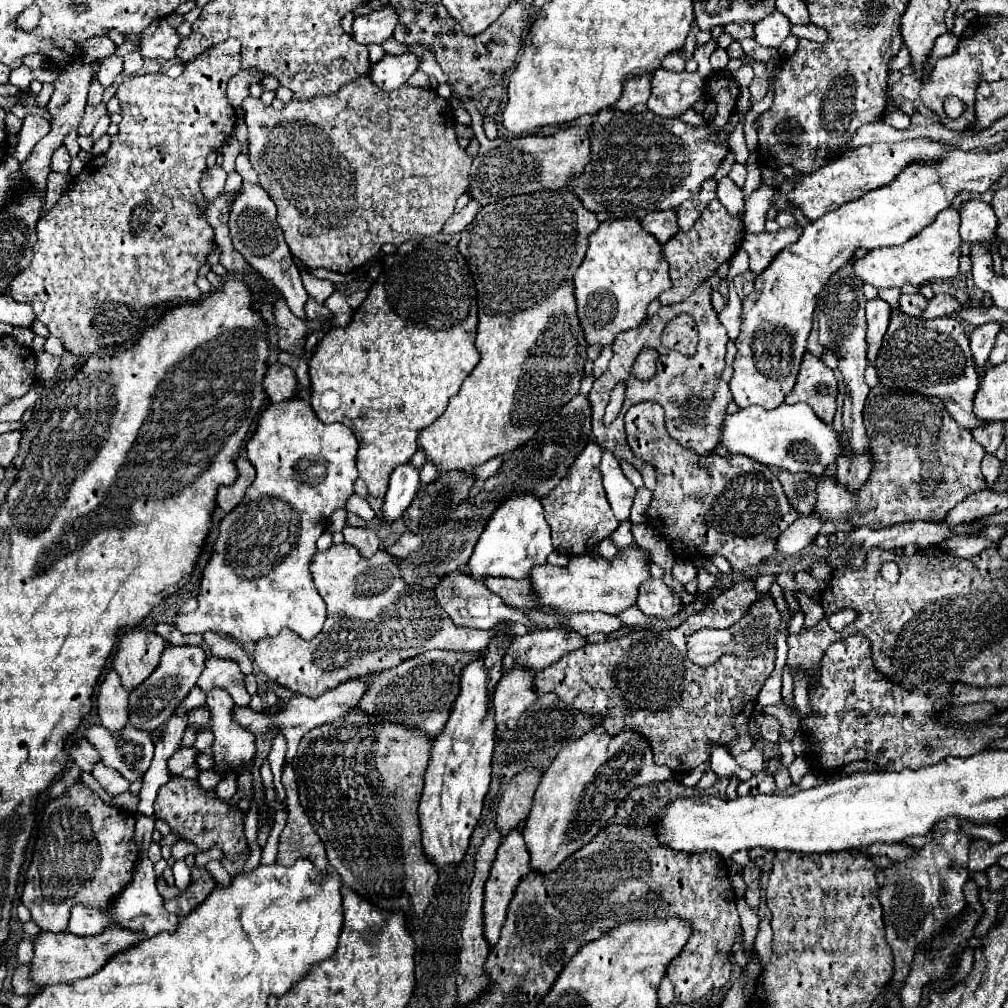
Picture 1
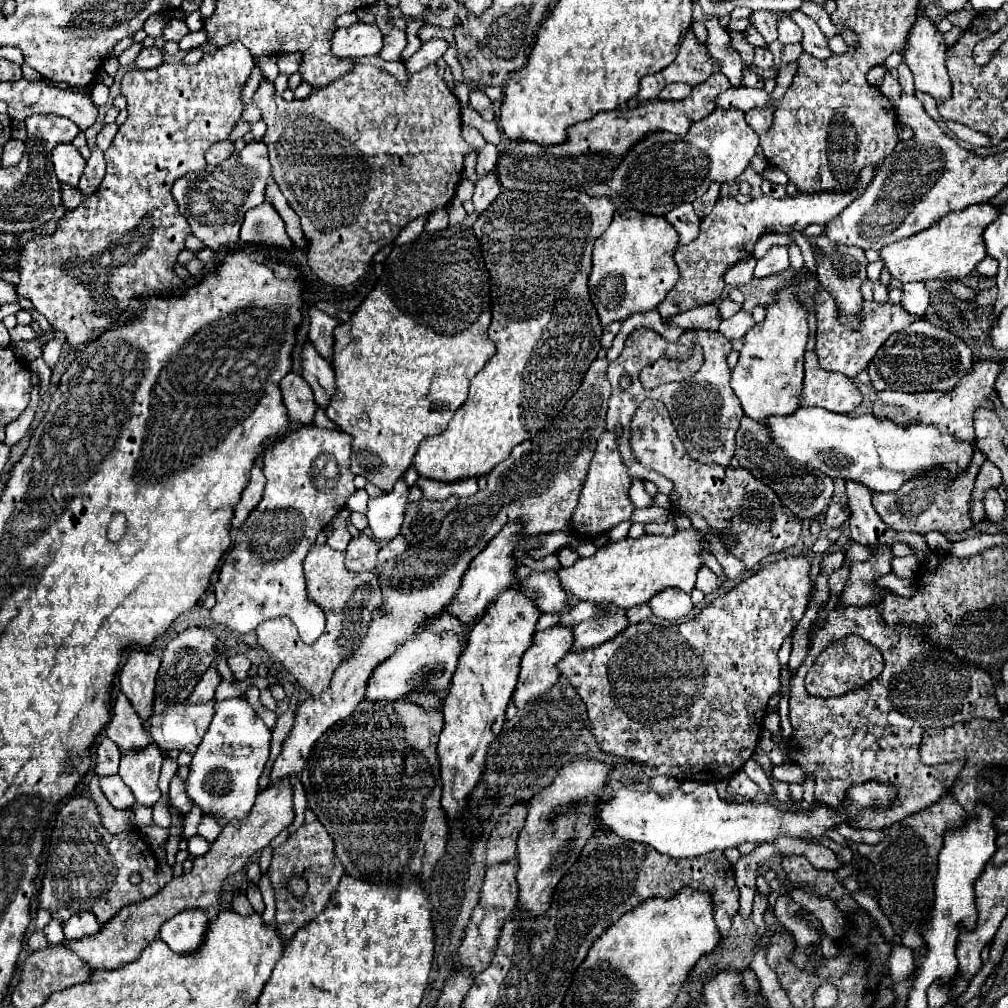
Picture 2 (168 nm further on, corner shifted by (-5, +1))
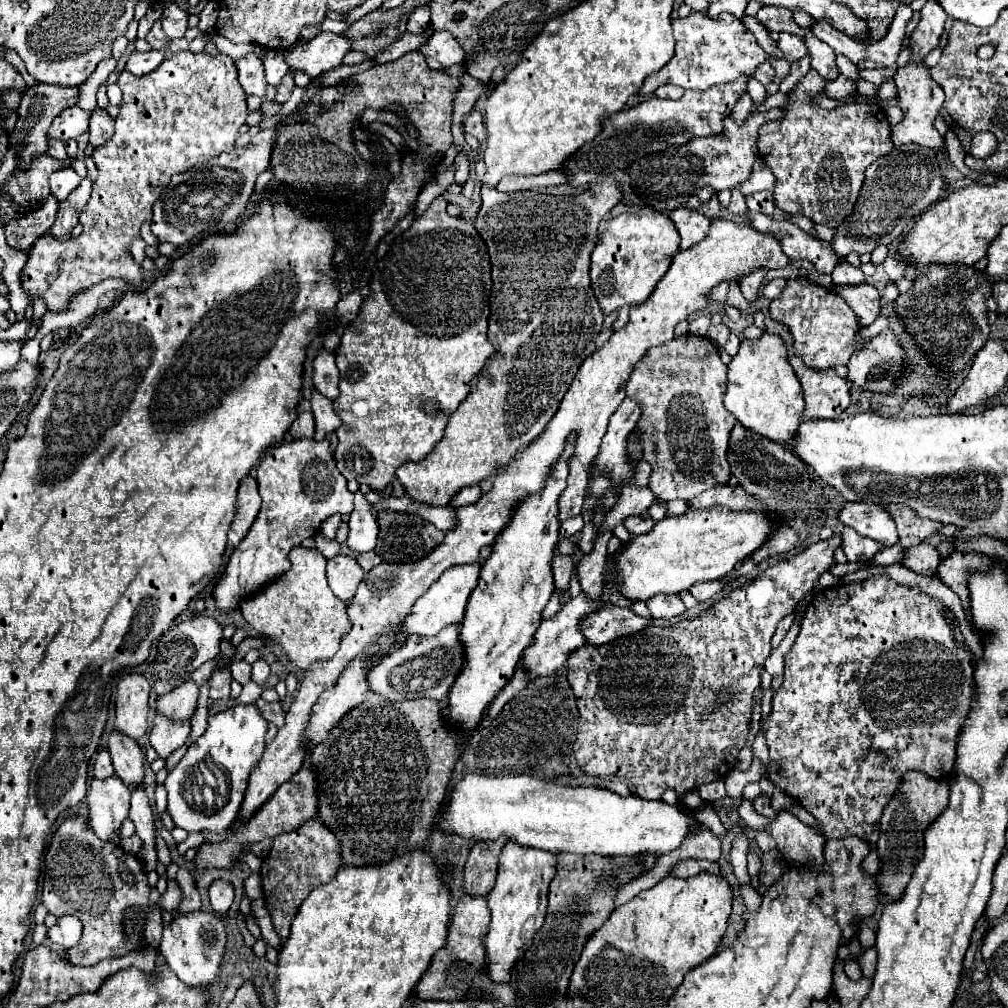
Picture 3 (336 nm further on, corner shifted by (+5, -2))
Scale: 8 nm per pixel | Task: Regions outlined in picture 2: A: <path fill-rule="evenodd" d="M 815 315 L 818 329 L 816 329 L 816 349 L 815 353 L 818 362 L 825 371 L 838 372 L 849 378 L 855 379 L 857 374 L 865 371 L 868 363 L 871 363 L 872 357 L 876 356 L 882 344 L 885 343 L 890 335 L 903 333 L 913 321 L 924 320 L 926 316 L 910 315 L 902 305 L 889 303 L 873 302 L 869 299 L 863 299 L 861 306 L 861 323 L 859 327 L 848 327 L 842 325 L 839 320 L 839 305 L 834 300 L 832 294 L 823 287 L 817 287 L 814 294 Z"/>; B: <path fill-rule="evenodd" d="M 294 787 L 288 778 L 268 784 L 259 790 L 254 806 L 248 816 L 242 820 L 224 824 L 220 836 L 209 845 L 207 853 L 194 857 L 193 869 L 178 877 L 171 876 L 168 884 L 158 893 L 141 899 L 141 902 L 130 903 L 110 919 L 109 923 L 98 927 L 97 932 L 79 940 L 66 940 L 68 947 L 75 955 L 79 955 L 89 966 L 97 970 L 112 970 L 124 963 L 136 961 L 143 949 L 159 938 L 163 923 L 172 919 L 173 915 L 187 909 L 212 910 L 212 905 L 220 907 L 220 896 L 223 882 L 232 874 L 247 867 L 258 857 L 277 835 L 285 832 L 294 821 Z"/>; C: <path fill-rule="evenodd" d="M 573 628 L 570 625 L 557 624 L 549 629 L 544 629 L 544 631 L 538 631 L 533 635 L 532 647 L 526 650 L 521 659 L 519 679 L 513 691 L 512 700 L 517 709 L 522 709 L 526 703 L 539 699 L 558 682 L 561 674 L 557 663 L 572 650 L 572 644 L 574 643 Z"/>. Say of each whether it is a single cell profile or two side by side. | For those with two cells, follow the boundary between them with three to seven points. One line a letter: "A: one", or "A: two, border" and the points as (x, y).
A: one
B: one
C: one

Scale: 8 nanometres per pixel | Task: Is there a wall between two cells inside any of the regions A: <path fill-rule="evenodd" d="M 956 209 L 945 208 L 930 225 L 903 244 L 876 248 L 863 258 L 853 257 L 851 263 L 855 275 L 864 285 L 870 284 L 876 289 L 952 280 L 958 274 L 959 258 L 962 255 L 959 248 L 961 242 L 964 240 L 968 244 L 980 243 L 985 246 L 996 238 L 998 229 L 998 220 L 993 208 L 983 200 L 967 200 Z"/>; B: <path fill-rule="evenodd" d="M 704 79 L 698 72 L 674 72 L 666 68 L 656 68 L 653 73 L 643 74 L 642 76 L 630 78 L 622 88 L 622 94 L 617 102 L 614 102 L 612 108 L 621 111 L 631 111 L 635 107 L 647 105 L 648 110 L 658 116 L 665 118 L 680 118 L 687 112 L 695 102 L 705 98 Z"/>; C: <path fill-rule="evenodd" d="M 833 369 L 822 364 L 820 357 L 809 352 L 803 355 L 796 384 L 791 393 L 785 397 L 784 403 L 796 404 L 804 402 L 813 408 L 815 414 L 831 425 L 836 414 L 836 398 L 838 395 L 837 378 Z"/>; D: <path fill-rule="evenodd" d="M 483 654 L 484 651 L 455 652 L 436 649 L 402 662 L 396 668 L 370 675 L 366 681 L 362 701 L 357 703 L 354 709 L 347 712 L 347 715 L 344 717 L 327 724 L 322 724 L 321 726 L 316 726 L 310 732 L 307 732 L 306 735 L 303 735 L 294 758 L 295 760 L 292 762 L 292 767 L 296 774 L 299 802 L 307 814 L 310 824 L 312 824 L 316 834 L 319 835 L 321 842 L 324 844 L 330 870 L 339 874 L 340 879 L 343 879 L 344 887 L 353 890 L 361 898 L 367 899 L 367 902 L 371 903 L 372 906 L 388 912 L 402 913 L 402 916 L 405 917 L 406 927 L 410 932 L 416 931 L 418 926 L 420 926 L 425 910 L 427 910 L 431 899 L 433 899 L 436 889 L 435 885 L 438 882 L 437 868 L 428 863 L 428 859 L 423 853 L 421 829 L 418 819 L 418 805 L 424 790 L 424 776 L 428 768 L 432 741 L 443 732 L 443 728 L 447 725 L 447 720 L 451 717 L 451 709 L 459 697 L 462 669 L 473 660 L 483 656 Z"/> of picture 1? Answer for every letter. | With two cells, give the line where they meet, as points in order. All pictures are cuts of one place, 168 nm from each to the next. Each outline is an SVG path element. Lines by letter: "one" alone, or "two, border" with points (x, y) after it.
A: two, border (957, 210), (959, 226), (961, 241)
B: two, border (652, 73), (649, 80), (650, 92), (646, 103)
C: one
D: two, border (354, 709), (367, 715), (401, 723), (407, 728), (421, 730), (431, 741)

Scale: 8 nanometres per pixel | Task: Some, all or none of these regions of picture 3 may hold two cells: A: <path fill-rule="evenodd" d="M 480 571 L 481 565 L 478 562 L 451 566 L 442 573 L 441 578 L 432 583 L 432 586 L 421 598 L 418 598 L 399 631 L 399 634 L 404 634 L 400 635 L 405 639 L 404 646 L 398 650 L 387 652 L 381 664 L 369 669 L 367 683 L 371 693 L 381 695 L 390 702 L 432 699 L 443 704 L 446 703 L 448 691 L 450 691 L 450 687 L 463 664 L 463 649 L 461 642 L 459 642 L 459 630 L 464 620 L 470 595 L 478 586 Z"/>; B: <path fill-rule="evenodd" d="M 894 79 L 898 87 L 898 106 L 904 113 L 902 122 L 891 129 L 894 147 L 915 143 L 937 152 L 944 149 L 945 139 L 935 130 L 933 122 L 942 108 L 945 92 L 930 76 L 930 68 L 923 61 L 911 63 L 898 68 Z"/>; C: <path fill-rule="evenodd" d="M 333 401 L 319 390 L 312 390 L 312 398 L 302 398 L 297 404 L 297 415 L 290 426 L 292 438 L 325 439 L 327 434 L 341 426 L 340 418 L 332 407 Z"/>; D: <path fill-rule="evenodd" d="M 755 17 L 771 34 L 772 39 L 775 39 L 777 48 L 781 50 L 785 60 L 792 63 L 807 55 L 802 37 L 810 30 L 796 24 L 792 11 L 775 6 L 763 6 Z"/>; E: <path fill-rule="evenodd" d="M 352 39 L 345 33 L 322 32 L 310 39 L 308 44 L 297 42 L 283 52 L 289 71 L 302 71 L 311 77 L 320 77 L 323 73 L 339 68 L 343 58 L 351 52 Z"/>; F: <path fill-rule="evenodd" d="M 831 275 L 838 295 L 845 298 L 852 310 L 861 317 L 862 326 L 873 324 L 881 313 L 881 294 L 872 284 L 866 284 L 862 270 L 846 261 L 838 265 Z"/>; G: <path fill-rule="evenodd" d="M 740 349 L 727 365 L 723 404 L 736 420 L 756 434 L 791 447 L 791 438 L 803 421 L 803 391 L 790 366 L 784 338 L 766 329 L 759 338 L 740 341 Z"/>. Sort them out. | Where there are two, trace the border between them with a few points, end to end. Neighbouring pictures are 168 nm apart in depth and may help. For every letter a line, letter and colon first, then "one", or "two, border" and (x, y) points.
A: two, border (459, 626), (451, 624), (442, 628), (434, 635), (427, 636), (412, 633), (404, 638)
B: one
C: two, border (309, 400), (314, 422), (314, 436)
D: two, border (801, 37), (794, 33), (782, 31), (774, 38)
E: one
F: two, border (865, 284), (851, 285), (837, 287)
G: one

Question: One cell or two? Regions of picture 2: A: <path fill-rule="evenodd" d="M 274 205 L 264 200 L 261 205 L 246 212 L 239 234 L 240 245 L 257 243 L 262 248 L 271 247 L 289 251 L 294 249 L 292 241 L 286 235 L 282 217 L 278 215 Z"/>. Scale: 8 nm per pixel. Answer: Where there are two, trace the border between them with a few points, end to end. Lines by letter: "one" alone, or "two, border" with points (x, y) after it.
A: one

